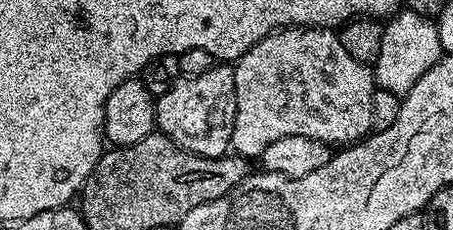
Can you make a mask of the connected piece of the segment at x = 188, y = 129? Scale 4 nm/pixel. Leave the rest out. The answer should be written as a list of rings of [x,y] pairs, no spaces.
[[[215,63],[204,75],[179,76],[172,91],[157,98],[154,106],[157,132],[175,141],[186,152],[201,157],[227,156],[235,115],[234,71],[226,63]]]

